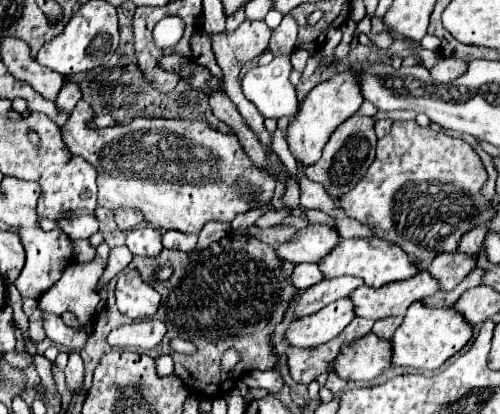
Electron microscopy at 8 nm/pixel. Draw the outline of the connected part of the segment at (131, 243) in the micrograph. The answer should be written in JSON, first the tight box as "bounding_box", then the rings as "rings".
{"bounding_box":[126,228,162,258],"rings":[[[134,228],[126,234],[126,246],[134,256],[154,258],[162,250],[162,232],[156,228]]]}

